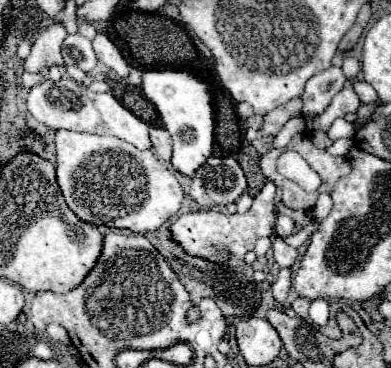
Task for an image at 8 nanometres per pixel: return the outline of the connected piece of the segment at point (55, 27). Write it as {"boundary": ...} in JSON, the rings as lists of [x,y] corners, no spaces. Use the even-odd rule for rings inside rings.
{"boundary":[[[51,24],[41,36],[37,36],[31,54],[25,60],[25,70],[39,72],[43,66],[63,64],[61,60],[61,42],[65,40],[67,30],[63,24]]]}

